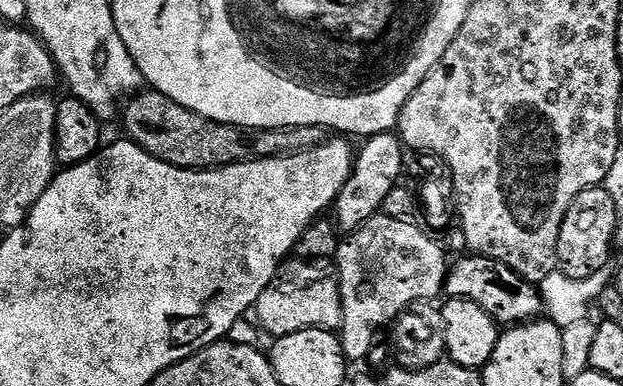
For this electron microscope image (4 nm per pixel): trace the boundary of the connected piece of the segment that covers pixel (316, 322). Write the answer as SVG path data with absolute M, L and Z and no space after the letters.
M289 260L278 265L277 274L267 284L263 296L259 296L255 307L256 325L274 339L294 334L300 330L340 331L341 282L332 265L304 260Z

